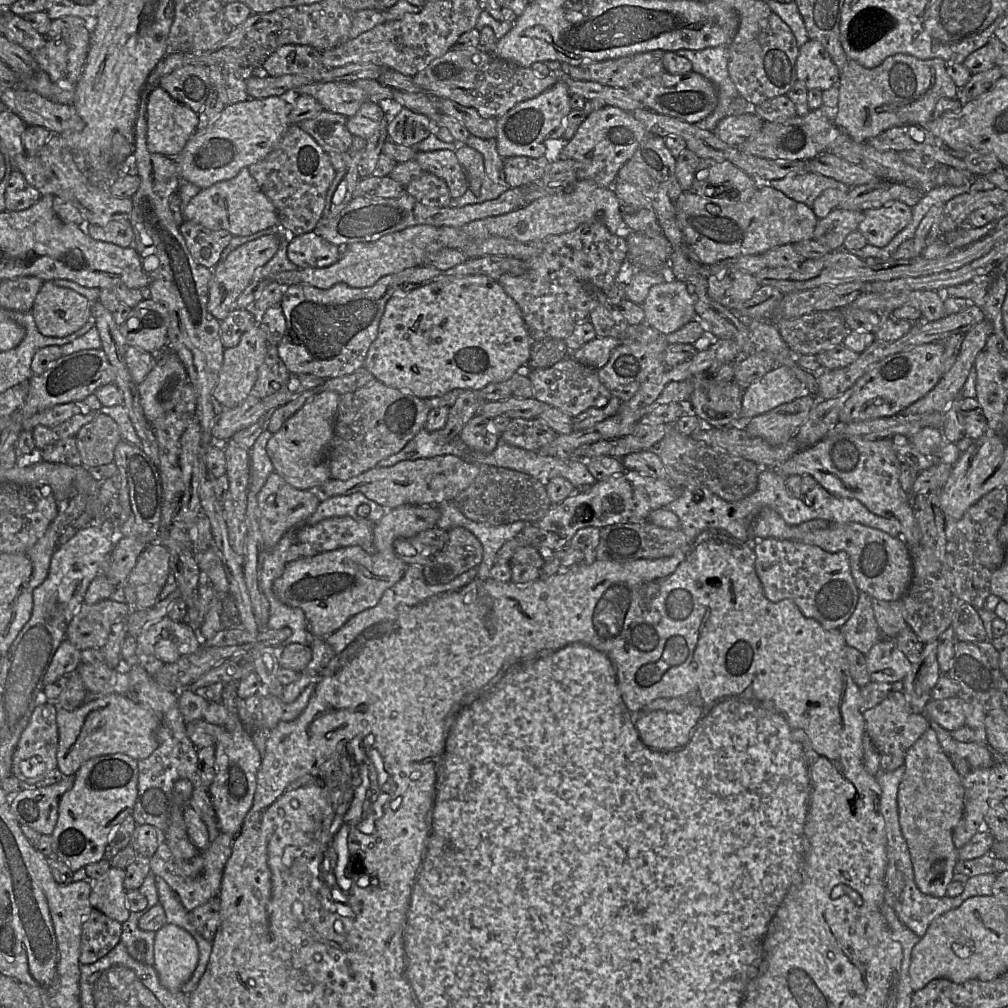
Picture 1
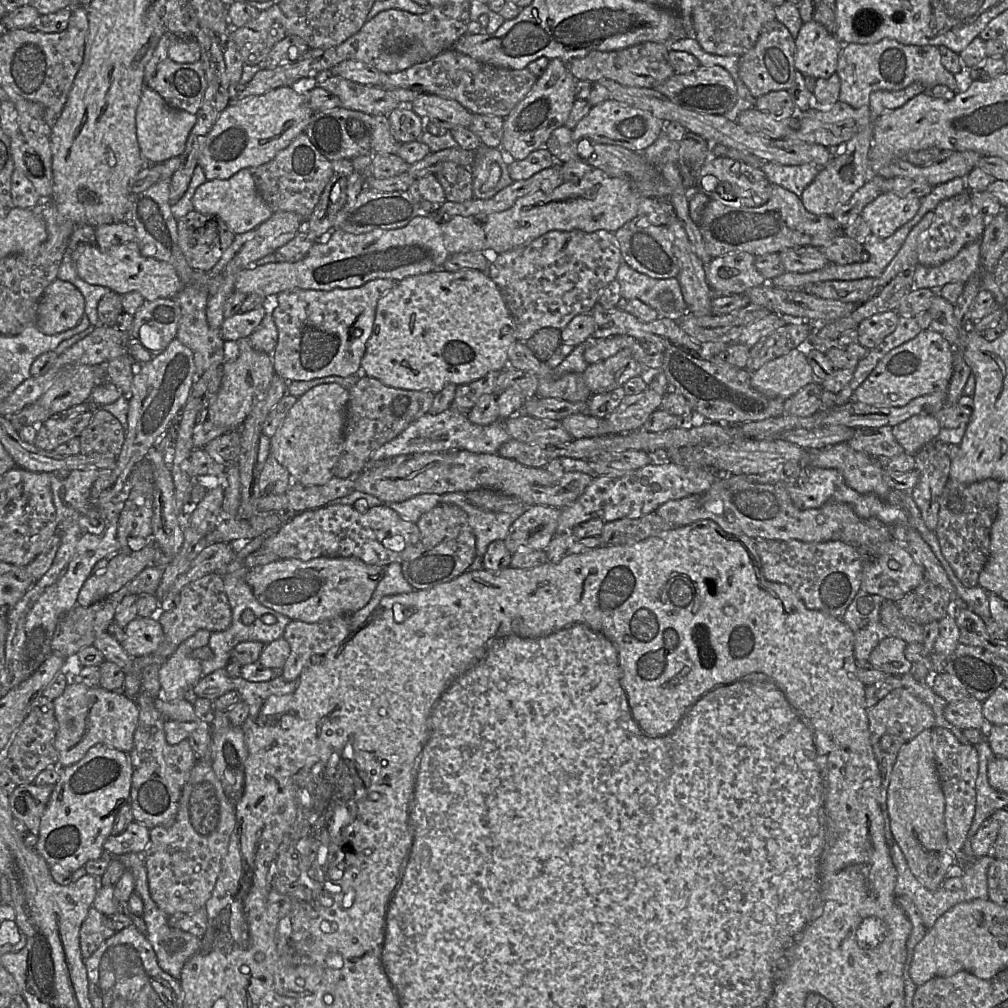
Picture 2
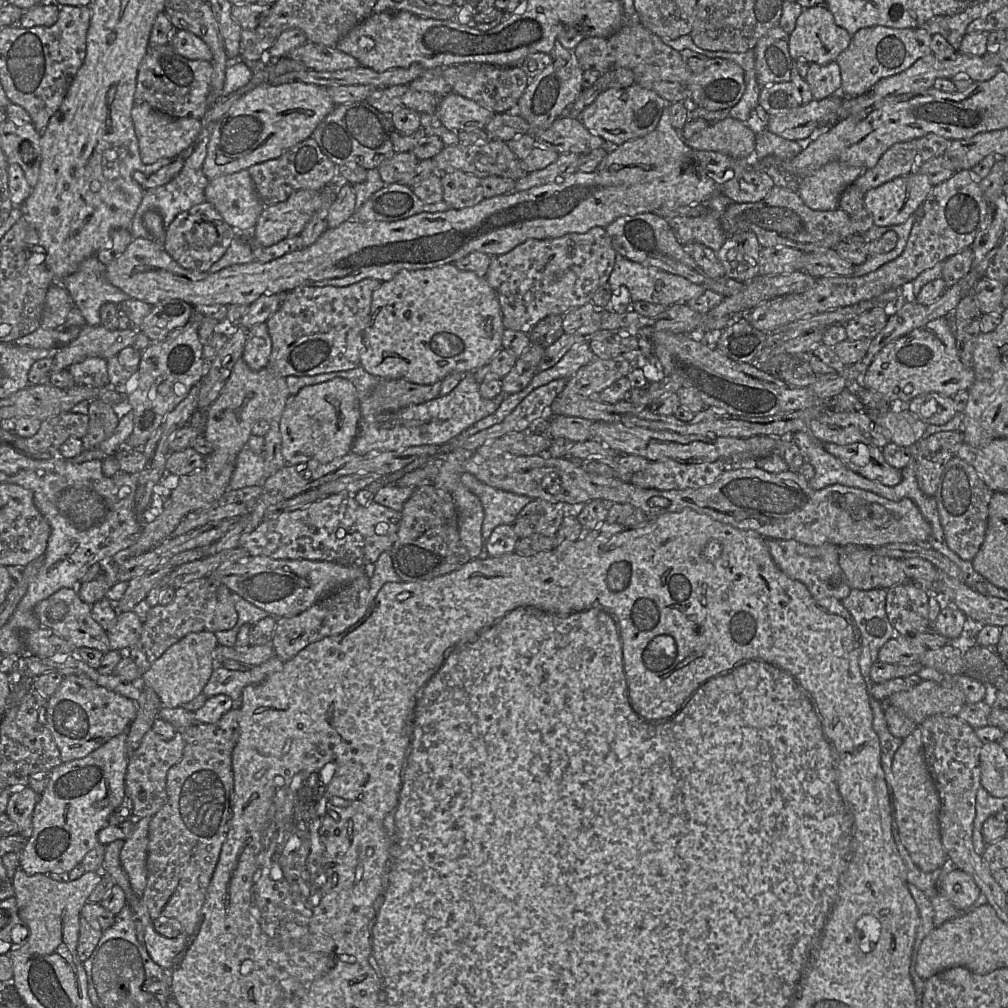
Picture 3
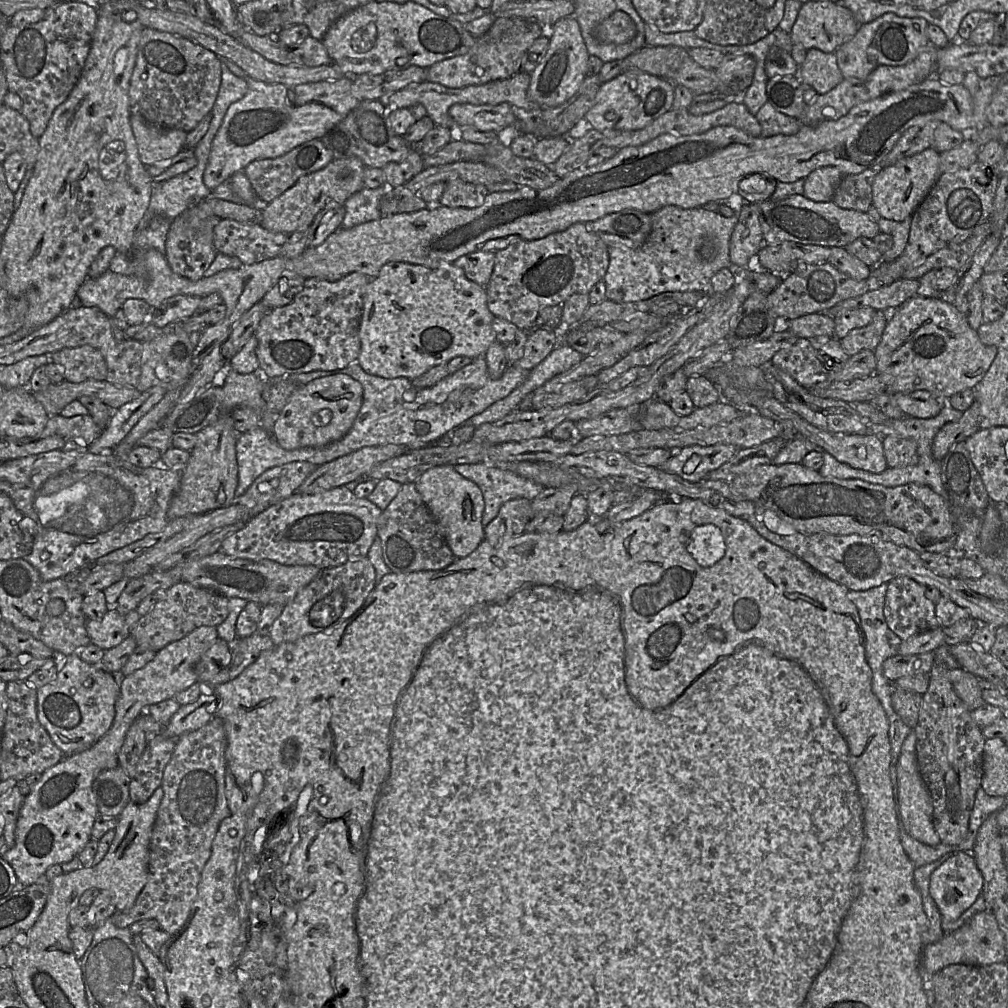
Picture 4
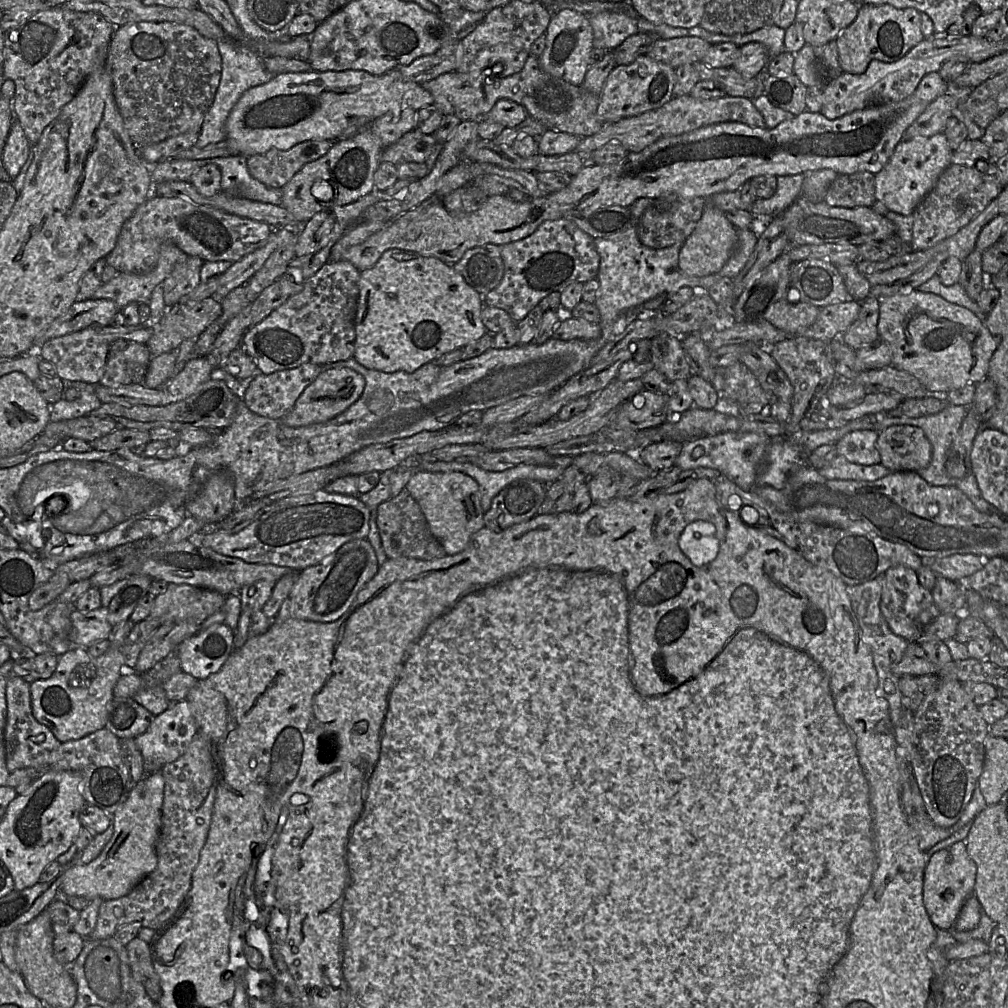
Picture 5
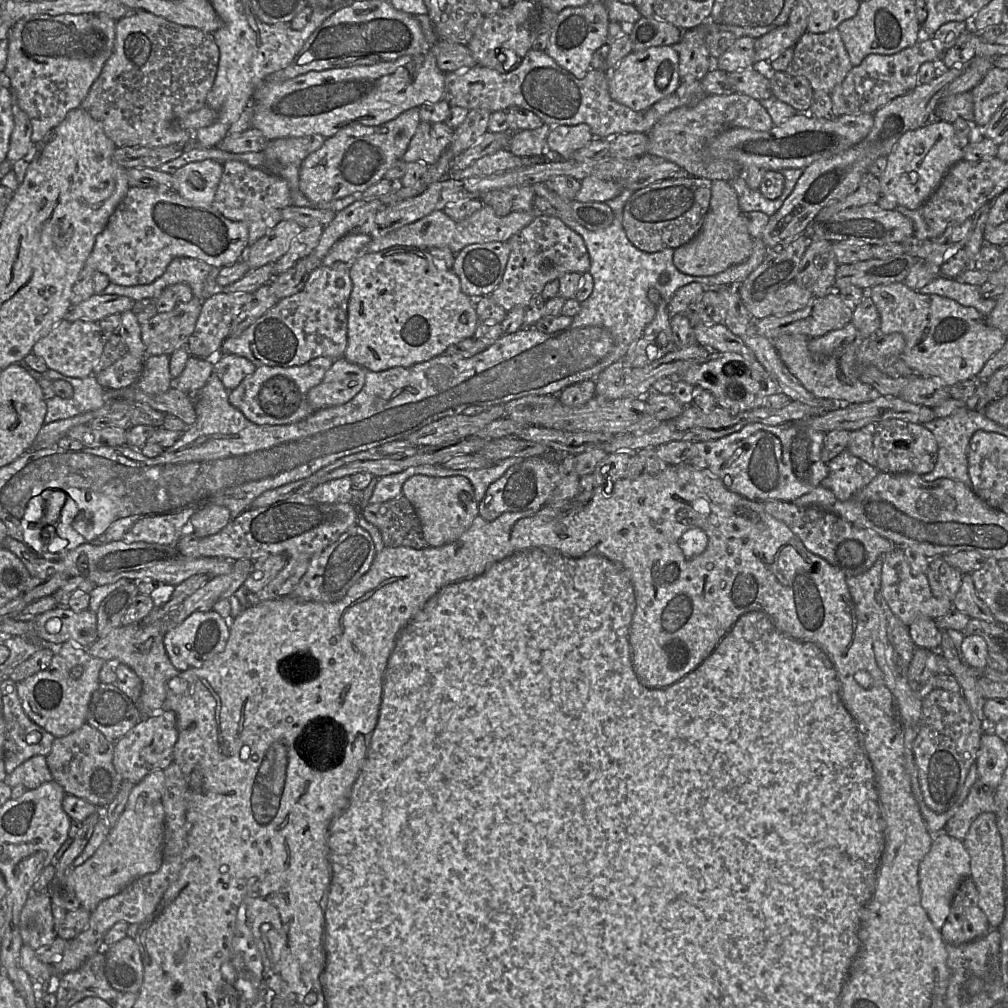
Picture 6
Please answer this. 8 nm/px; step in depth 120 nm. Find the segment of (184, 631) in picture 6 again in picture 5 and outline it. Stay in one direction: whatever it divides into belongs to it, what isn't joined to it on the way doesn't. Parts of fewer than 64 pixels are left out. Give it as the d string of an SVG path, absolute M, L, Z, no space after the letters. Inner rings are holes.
M217 623L185 639L174 650L181 670L197 680L218 672L234 650L234 636L229 626Z

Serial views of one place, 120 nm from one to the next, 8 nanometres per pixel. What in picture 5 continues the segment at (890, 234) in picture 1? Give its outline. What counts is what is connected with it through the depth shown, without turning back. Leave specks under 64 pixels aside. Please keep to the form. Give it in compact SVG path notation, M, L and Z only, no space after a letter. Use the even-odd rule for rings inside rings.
M944 133L901 140L888 163L875 174L876 200L882 202L890 211L901 215L913 214L940 175L951 165L952 154L953 150Z

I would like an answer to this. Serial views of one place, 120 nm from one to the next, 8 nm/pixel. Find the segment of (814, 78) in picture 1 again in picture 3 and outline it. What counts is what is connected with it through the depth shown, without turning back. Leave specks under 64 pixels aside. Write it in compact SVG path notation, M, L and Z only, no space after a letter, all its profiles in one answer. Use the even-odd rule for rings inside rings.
M817 5L804 9L797 18L796 26L789 34L789 53L794 61L804 60L808 63L827 65L836 60L848 47L851 39L852 35L835 23L830 10L825 5Z

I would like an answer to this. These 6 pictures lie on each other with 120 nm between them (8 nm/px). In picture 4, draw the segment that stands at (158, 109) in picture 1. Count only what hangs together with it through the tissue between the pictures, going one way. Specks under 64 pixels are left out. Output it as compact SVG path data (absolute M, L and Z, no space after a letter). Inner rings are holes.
M137 114L131 115L130 122L144 166L166 162L183 150L188 132L152 125Z

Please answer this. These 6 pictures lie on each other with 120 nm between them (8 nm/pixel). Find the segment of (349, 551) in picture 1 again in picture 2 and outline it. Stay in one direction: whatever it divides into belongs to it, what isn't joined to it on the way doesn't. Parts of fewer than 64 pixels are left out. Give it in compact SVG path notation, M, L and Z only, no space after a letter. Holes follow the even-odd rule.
M318 557L309 561L290 558L251 568L246 581L262 605L291 620L316 623L363 608L383 576L384 567L368 565L355 557Z

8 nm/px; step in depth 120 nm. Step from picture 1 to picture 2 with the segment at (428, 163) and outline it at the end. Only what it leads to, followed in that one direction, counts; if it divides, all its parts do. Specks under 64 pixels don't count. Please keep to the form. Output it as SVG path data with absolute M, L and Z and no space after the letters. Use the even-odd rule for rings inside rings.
M445 162L434 175L444 189L446 200L464 202L473 199L473 178L469 168Z

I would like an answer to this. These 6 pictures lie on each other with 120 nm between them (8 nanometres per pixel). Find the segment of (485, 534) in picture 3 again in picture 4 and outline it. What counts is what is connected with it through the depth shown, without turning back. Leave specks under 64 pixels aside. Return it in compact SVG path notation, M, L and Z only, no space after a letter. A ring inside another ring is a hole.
M489 463L457 464L455 470L474 482L482 491L484 510L482 525L487 526L500 507L516 498L534 500L544 487L499 465Z

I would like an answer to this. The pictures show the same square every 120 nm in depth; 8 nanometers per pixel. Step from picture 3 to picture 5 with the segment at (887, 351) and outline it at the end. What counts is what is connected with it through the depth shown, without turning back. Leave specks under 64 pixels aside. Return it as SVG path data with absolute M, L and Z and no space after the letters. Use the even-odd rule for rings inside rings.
M917 288L878 301L878 335L892 350L892 365L914 375L928 394L937 391L948 393L968 384L976 385L987 377L989 362L999 345L999 338L991 334L983 318L937 294L921 292Z

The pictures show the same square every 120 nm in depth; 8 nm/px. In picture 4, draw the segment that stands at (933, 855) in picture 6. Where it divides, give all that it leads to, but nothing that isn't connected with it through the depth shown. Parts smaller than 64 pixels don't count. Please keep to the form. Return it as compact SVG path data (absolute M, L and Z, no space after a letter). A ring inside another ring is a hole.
M967 851L950 852L950 855L930 877L930 895L935 901L943 919L955 921L981 895L983 877L972 853Z

